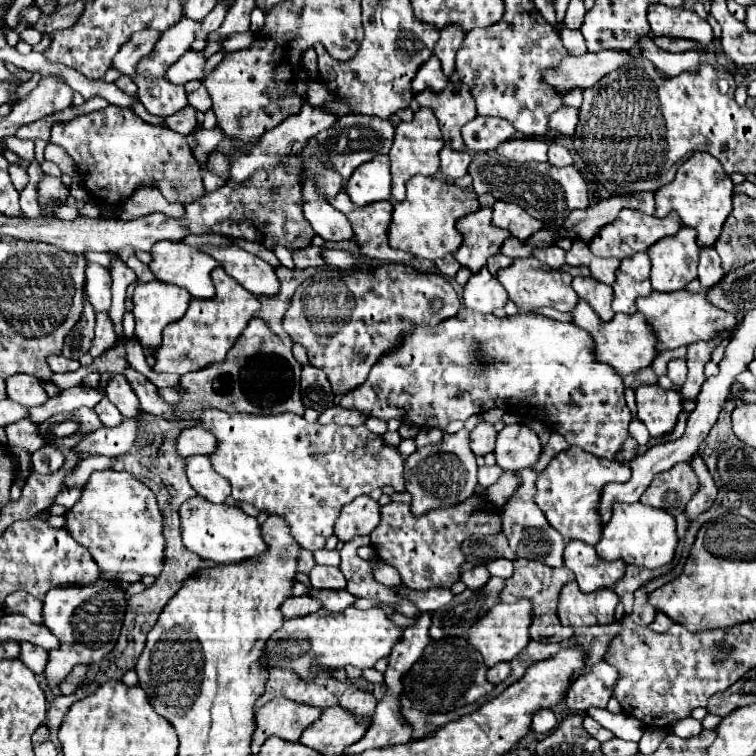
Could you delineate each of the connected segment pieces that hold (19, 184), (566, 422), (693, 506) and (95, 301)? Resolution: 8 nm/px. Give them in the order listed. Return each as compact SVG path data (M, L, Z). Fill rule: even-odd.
M18 165L9 166L11 181L18 192L21 192L29 182L27 170L20 169Z
M466 311L466 319L458 319L458 317L450 317L442 323L438 323L436 327L418 327L414 333L406 335L402 345L398 349L394 349L394 353L388 353L386 357L380 357L380 361L372 367L370 371L370 377L364 385L360 385L358 389L352 389L350 393L344 393L344 395L338 395L336 405L344 407L344 409L358 409L358 411L364 411L368 413L370 417L378 417L382 421L390 421L390 419L398 419L402 423L412 423L416 427L422 427L422 429L430 429L430 427L438 427L438 429L446 429L446 425L454 419L460 419L460 421L466 421L470 415L480 415L488 409L494 409L494 407L500 407L504 411L518 411L518 409L524 409L524 407L532 407L532 411L536 415L544 415L546 413L546 427L554 433L562 433L562 437L566 437L566 441L570 445L578 445L582 447L584 451L588 453L594 453L596 457L602 457L602 459L614 459L614 455L618 453L618 449L622 447L622 443L626 441L628 437L628 425L632 421L632 413L624 401L624 381L622 377L606 363L600 363L594 355L594 339L590 337L590 333L586 333L584 329L576 327L574 323L560 323L560 321L554 321L554 319L548 319L544 315L538 315L538 313L516 313L514 317L494 317L494 315L482 315L482 313L474 313L474 311Z
M694 457L694 461L690 465L692 465L694 473L698 473L698 479L702 481L702 489L690 499L690 505L686 507L686 519L694 521L694 519L698 519L698 515L706 513L712 507L718 489L716 489L714 479L710 477L710 473L708 473L708 469L700 457Z
M88 263L86 267L86 297L94 311L108 311L110 309L110 285L112 277L110 271L102 265Z

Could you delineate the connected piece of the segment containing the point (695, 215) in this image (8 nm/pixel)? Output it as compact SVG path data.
M692 153L692 157L678 167L674 181L656 191L656 217L678 213L684 227L694 227L698 231L698 245L714 245L732 211L732 187L730 177L710 153Z

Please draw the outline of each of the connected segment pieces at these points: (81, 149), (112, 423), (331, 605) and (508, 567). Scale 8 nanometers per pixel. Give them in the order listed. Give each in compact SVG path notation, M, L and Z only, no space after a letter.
M108 105L106 109L80 115L70 123L52 127L52 143L64 147L74 159L78 173L92 199L98 203L120 205L140 187L156 187L170 203L194 203L206 191L200 177L200 165L190 145L180 133L142 121L128 107Z
M104 397L104 399L102 399L94 409L96 409L98 417L102 419L102 423L104 423L106 427L116 427L118 423L122 423L122 415L120 415L118 409L110 403L108 397Z
M312 589L310 595L318 597L328 611L344 611L344 609L352 607L356 601L356 597L352 593L348 593L346 589L340 589L340 591L316 591L316 589Z
M494 559L492 563L486 565L486 569L492 577L500 577L500 579L512 577L512 561L508 559Z

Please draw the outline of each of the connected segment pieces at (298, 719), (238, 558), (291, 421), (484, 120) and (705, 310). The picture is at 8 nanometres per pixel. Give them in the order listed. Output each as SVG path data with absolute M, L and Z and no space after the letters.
M276 697L256 711L256 731L252 737L252 755L256 755L262 743L276 735L286 741L298 741L302 731L320 717L320 709L302 705L286 697Z
M196 495L190 501L186 501L186 505L180 507L180 521L182 521L184 545L200 559L212 561L216 565L242 563L260 557L268 549L268 545L262 539L262 531L256 517L250 517L242 509L230 507L226 503L214 505L204 497Z
M206 409L206 413L202 413L202 427L206 429L212 429L216 439L218 439L218 449L216 453L210 455L212 459L212 465L214 469L226 477L230 483L232 483L232 497L236 501L246 501L246 503L252 503L258 511L264 511L268 515L280 515L288 527L290 527L290 533L292 537L298 541L298 545L302 549L308 549L308 551L318 551L326 545L328 537L332 535L334 531L334 521L338 519L338 513L340 509L354 501L354 497L358 495L368 495L372 489L376 487L384 487L384 485L390 485L394 487L394 491L398 493L404 493L406 491L406 481L404 481L404 459L398 451L398 447L394 445L386 445L382 435L376 435L372 433L366 425L360 425L360 427L348 427L348 425L336 425L336 423L328 423L328 425L322 425L322 423L306 423L300 415L294 415L294 413L278 413L278 415L250 415L250 413L222 413L220 409Z
M474 117L470 123L462 127L464 143L470 151L492 151L500 143L512 139L516 135L516 129L510 125L510 121L504 121L502 117Z
M680 289L674 293L652 291L648 297L638 297L636 305L638 305L638 311L644 313L648 323L652 325L652 329L658 337L658 349L660 351L676 349L676 347L690 345L696 341L710 341L718 333L728 331L738 323L732 313L714 307L706 295L690 293L688 289Z

